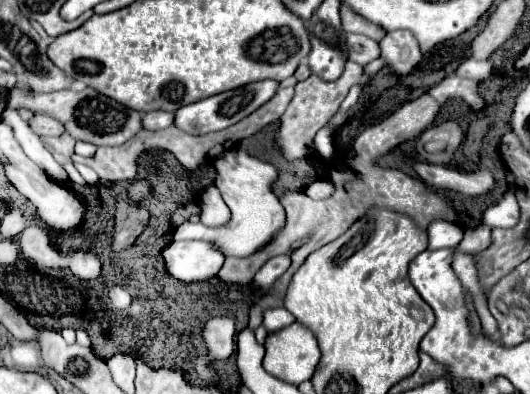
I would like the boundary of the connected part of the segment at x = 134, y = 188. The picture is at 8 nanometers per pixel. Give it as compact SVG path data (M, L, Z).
M136 180L136 182L132 182L132 186L128 188L128 196L136 204L142 202L144 198L148 198L150 196L150 184L148 184L148 180Z

